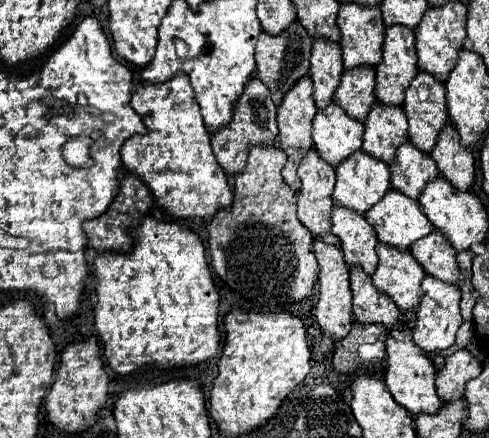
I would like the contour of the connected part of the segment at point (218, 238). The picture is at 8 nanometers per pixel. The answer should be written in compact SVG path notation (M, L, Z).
M275 144L251 146L245 170L233 176L231 208L217 210L217 214L207 224L213 270L245 300L253 300L255 312L287 310L291 302L309 298L313 292L313 280L319 272L317 260L313 256L313 234L297 220L297 192L287 186L281 176L281 168L285 166L285 162L285 152Z

